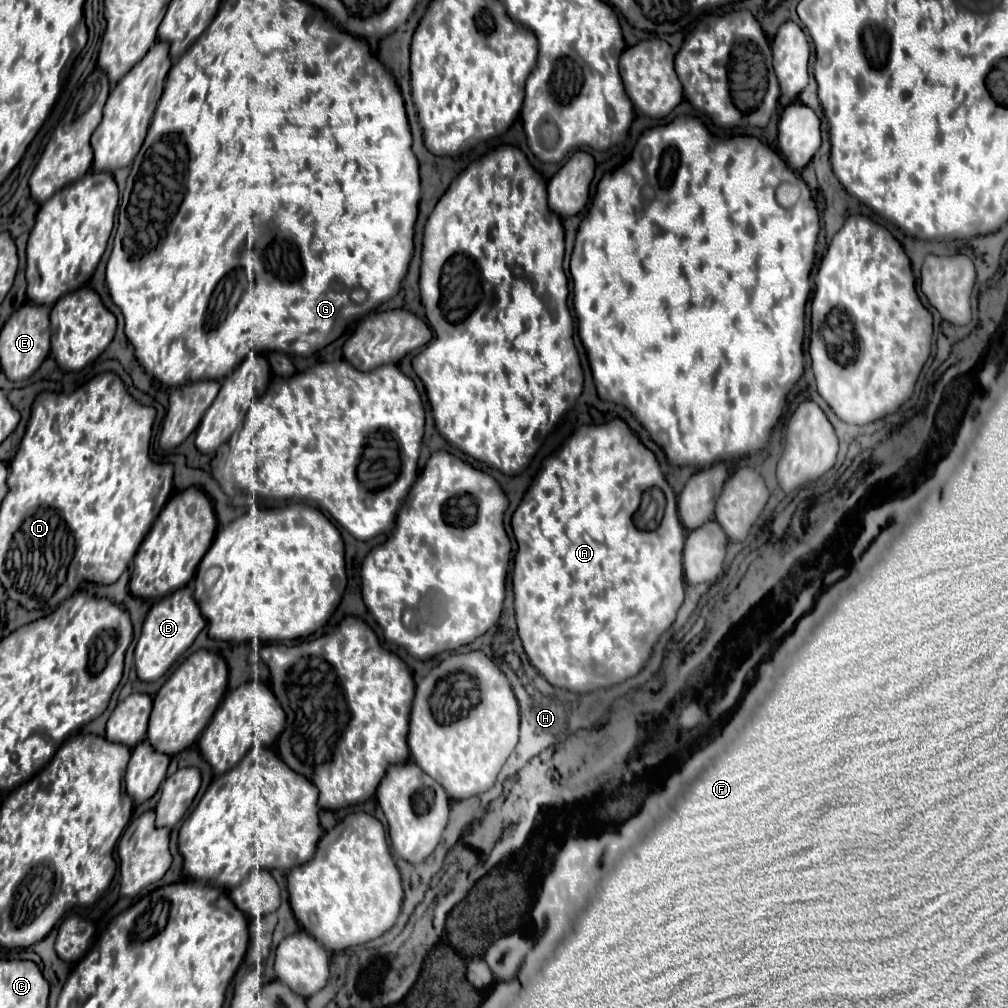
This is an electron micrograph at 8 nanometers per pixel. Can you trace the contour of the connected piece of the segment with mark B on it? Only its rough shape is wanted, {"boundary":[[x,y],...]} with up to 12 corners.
{"boundary":[[192,586],[154,602],[134,652],[138,678],[164,676],[206,620]]}

